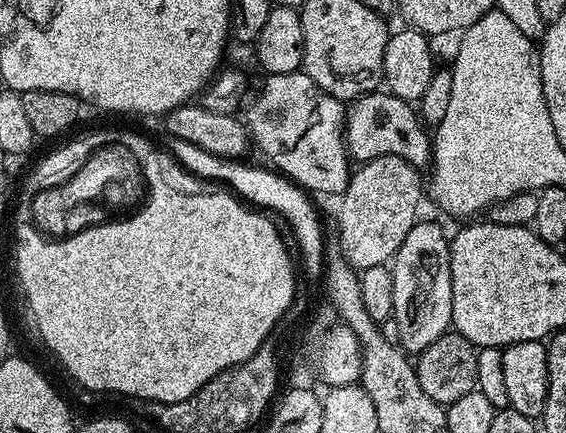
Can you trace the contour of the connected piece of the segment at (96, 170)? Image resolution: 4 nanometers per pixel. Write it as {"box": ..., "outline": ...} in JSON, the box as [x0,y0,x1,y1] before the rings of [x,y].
{"box":[29,143,139,237],"outline":[[[118,143],[104,145],[101,149],[94,151],[91,155],[86,156],[86,161],[69,180],[45,188],[41,193],[36,195],[31,201],[29,217],[39,229],[48,236],[61,237],[68,230],[66,213],[96,198],[98,200],[106,187],[111,184],[122,184],[125,179],[137,179],[139,175],[139,166],[136,163],[133,153],[130,149],[125,148]]]}

